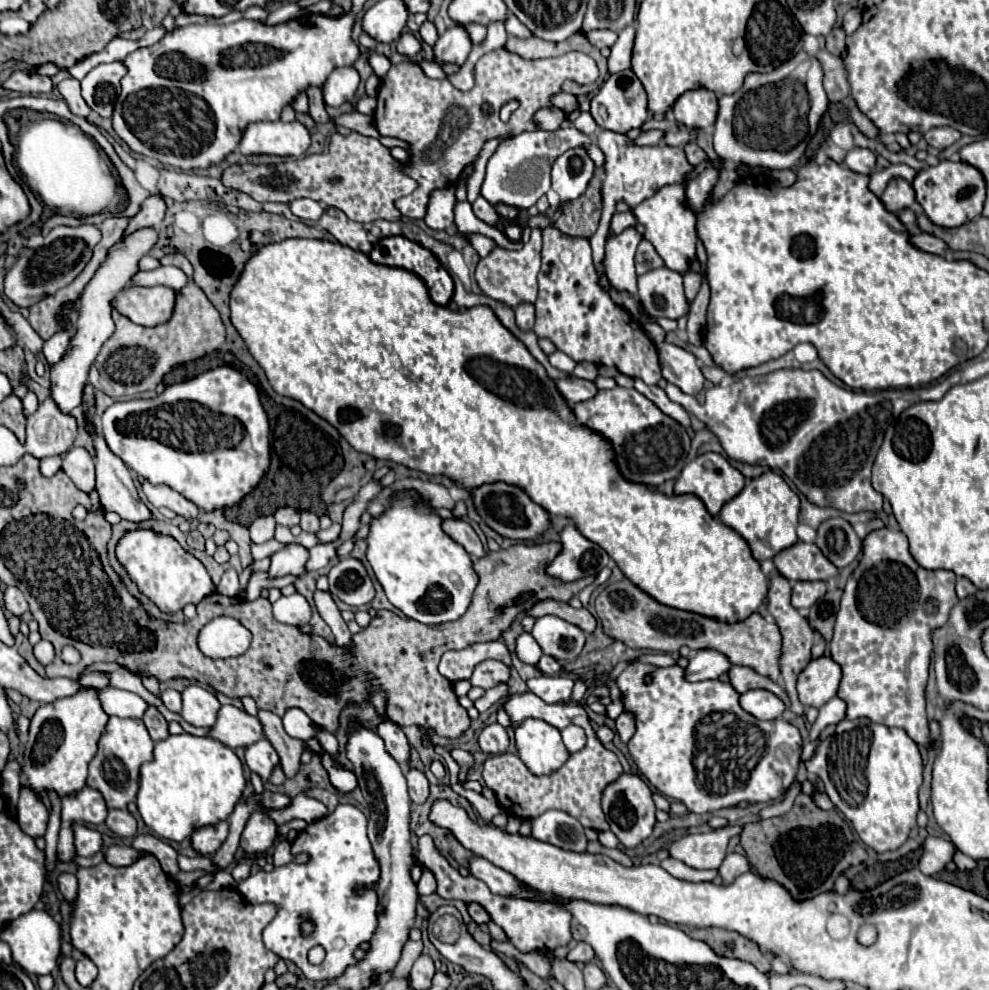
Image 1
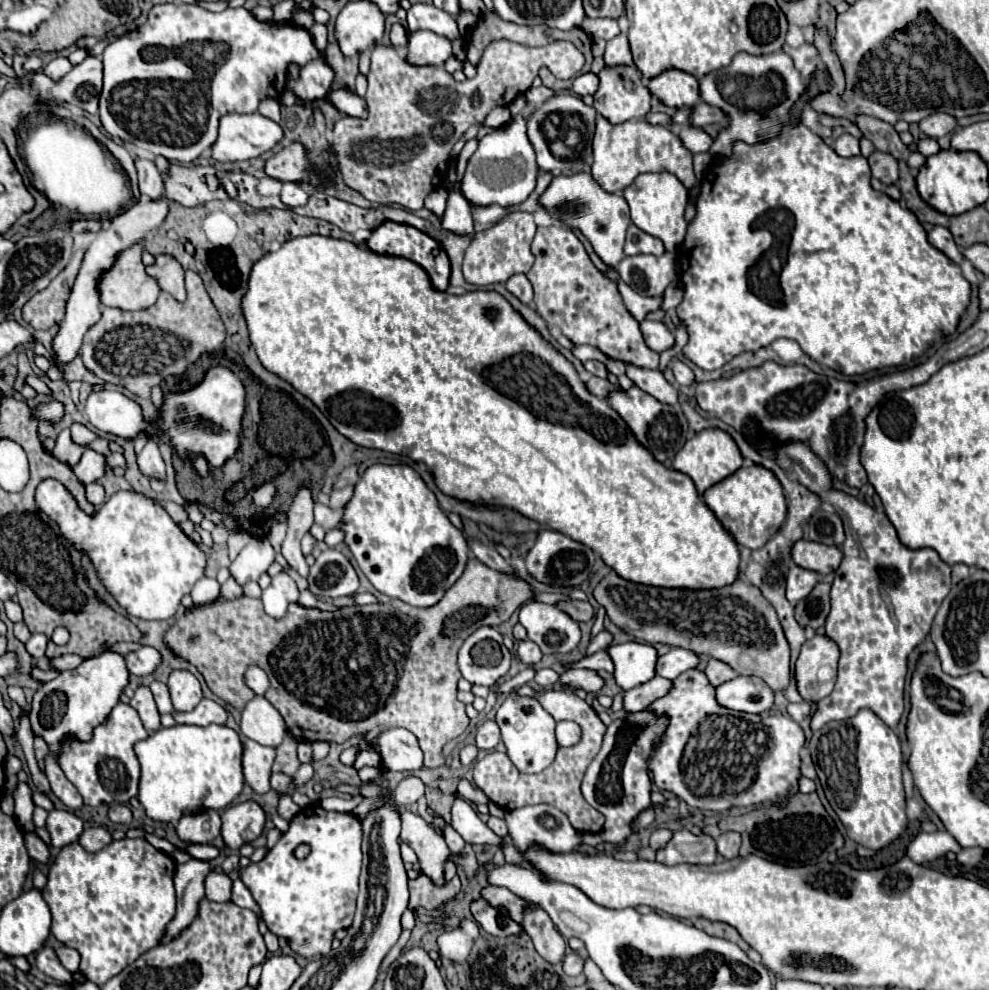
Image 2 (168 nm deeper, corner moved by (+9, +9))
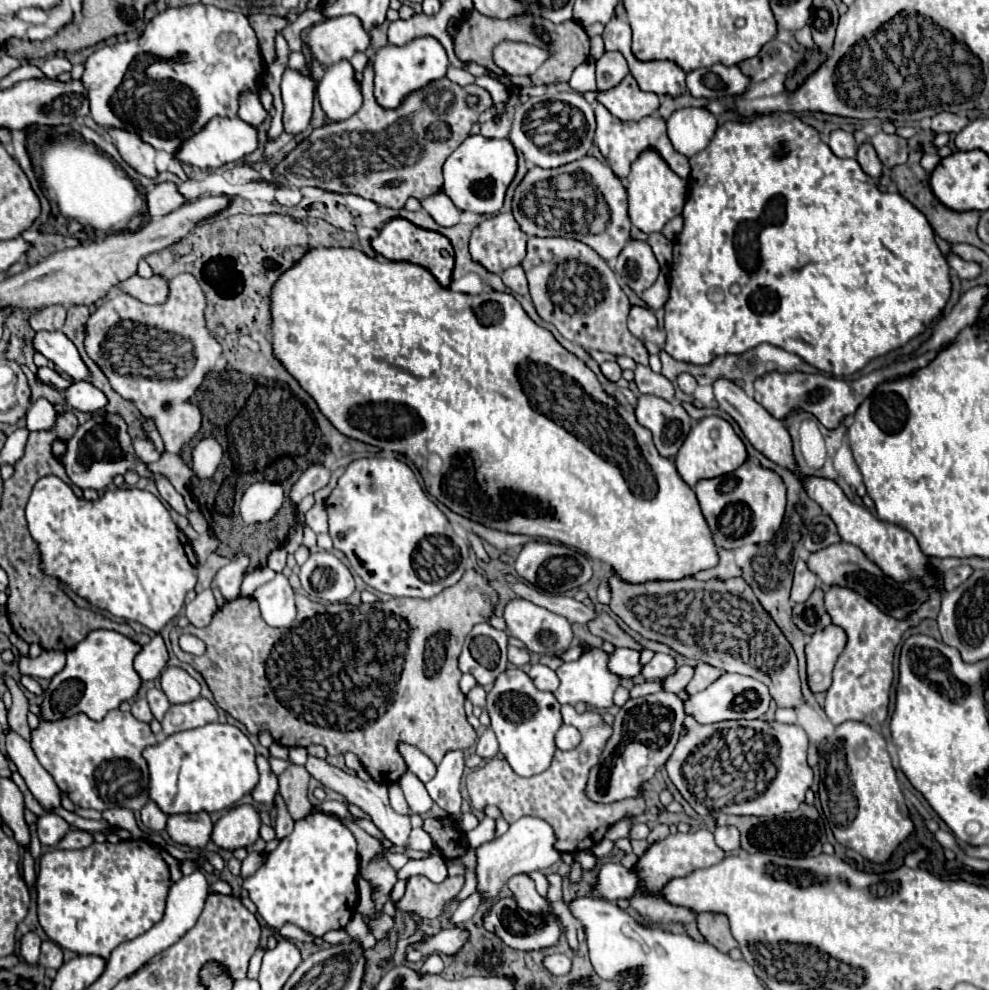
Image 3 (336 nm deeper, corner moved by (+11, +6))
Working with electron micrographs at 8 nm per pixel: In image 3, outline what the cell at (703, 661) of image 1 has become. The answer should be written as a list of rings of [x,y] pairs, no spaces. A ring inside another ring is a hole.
[[[656,653],[652,657],[652,661],[642,667],[642,677],[646,677],[646,679],[664,679],[664,677],[670,675],[670,671],[674,671],[674,667],[676,667],[676,663],[670,655]]]

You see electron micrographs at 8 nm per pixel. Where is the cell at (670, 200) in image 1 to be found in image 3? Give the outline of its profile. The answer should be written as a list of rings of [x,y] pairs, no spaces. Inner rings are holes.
[[[646,149],[632,163],[628,175],[628,213],[634,227],[644,233],[658,233],[676,215],[680,215],[686,199],[686,179],[678,177],[656,149]]]

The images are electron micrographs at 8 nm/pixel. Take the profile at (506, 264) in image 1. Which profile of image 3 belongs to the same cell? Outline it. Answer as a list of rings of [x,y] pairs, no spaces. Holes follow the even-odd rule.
[[[498,213],[484,219],[470,237],[472,259],[492,273],[520,265],[526,255],[526,233],[514,223],[512,213]]]

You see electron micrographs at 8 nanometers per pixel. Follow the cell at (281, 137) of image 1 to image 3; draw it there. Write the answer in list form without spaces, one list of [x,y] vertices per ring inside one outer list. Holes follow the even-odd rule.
[[[214,117],[204,125],[202,131],[198,131],[192,137],[188,137],[186,141],[182,141],[178,151],[174,153],[174,157],[182,163],[190,163],[200,169],[218,169],[226,163],[240,161],[244,155],[252,153],[256,147],[258,147],[258,141],[256,141],[254,127],[250,127],[248,123],[242,123],[242,119],[238,119],[238,117],[236,119]]]

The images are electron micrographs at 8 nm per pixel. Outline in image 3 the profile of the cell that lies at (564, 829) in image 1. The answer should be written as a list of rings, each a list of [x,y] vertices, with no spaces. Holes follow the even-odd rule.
[[[522,817],[520,821],[512,823],[502,837],[482,843],[474,851],[476,851],[476,877],[478,877],[476,891],[482,895],[482,901],[496,899],[512,875],[522,871],[528,873],[540,871],[560,861],[560,853],[554,851],[554,831],[546,821],[538,817]]]

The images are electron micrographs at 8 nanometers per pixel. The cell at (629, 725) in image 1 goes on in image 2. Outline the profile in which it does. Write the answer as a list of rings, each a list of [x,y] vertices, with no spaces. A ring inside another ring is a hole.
[[[654,676],[646,684],[626,690],[624,692],[624,712],[632,714],[632,712],[644,710],[648,704],[652,704],[652,700],[664,696],[668,692],[668,688],[672,688],[672,682],[664,680],[662,676]]]

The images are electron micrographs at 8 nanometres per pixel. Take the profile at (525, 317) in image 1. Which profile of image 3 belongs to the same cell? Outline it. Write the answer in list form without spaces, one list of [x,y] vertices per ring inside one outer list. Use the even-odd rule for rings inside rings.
[[[516,265],[516,267],[510,267],[502,273],[502,281],[508,289],[512,289],[514,293],[520,293],[520,295],[528,295],[528,283],[526,283],[526,275],[524,275],[524,269],[522,265]]]

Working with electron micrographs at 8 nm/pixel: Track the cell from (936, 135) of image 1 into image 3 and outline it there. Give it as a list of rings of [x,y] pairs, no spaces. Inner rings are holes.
[[[938,113],[932,117],[934,133],[960,133],[968,125],[968,117],[960,117],[954,113]]]

